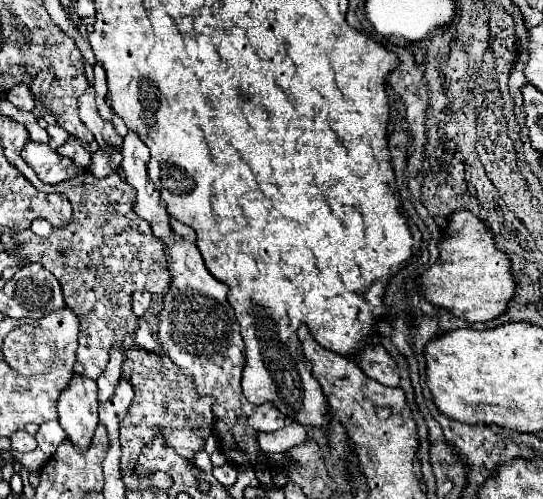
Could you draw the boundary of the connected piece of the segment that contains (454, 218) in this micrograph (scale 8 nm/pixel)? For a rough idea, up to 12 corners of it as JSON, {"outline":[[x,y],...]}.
{"outline":[[451,213],[419,295],[469,323],[515,291],[473,213]]}

